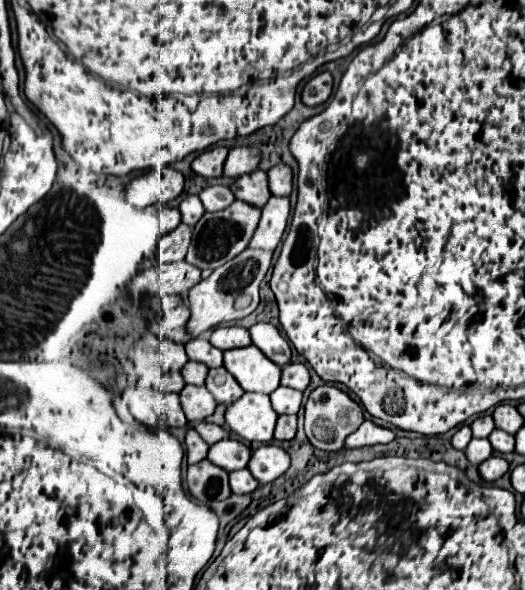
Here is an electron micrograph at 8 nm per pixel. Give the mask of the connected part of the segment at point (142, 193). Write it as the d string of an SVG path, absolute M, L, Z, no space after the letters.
M174 168L150 170L134 180L124 190L124 200L136 208L152 204L166 204L174 200L184 188L184 176Z

